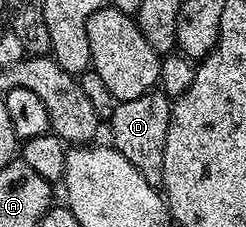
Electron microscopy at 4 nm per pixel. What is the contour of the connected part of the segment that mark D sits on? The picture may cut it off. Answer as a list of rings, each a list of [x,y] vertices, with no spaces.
[[[156,89],[137,97],[133,101],[124,103],[116,102],[115,111],[112,113],[109,126],[111,126],[111,139],[115,150],[149,181],[149,185],[158,188],[163,181],[163,166],[165,165],[165,137],[167,126],[171,120],[169,99],[162,90]]]

